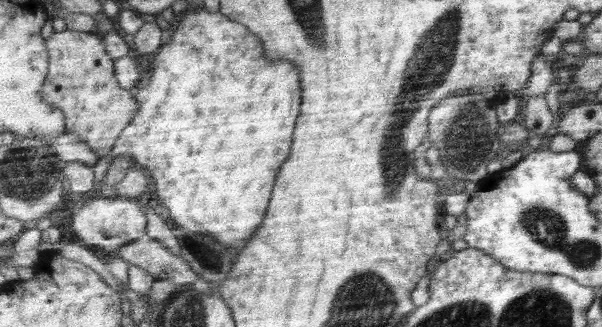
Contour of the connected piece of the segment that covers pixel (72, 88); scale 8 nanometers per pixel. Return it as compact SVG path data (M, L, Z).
M68 28L49 37L47 47L51 55L51 70L42 87L42 101L64 110L69 133L77 134L86 141L100 158L108 158L115 151L124 131L131 126L138 111L142 109L142 103L132 95L132 91L120 85L116 77L116 59L108 53L104 39L97 33Z

